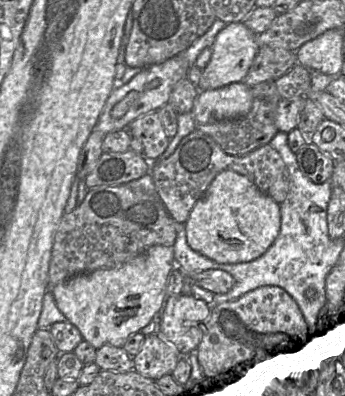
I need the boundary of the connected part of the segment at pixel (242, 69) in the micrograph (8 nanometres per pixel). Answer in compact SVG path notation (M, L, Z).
M243 22L227 24L216 36L211 46L212 55L197 85L199 91L219 89L232 83L242 83L259 51L256 34Z

